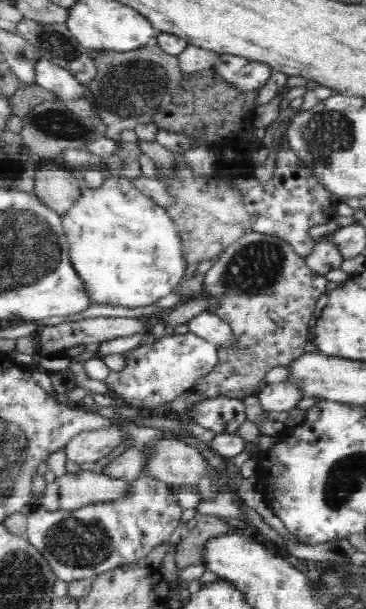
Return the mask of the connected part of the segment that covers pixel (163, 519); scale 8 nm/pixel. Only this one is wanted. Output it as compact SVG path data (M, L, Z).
M147 472L139 474L130 486L130 493L117 501L91 503L77 510L43 510L42 507L27 510L26 537L47 559L57 580L73 582L81 578L97 577L116 567L126 566L145 558L153 548L166 546L169 538L179 532L178 524L183 516L183 507L177 504L176 490L153 478Z

